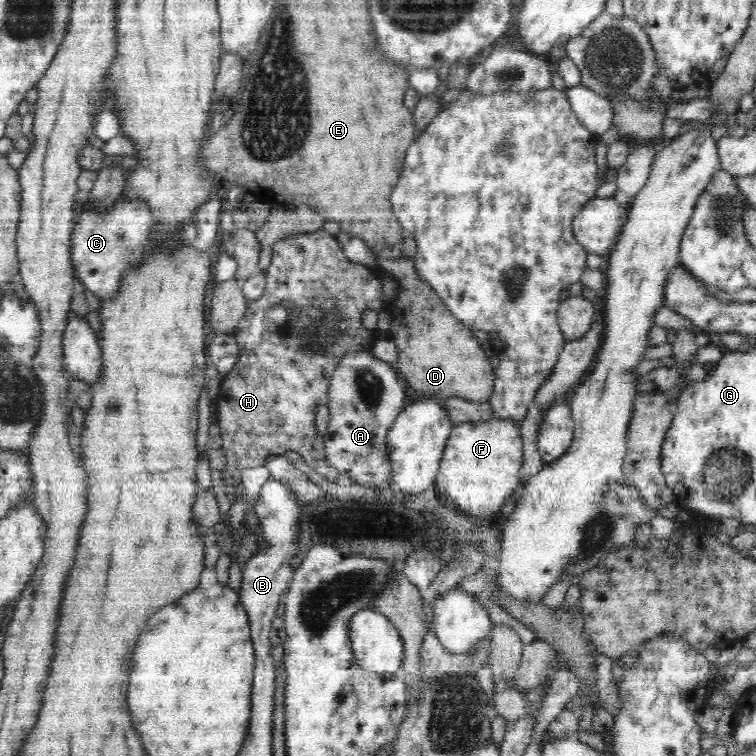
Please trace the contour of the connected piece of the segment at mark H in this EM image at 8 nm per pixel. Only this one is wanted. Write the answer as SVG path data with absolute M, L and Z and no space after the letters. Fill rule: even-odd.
M322 229L313 233L304 233L283 238L274 244L273 251L271 252L271 263L265 274L265 279L267 281L265 294L255 302L248 303L247 312L233 332L239 347L239 358L235 368L232 369L232 372L222 380L219 393L214 400L214 403L216 404L215 412L217 413L217 424L219 425L223 442L223 453L226 457L226 464L221 471L221 478L224 480L224 484L229 484L231 479L236 481L235 479L239 472L246 470L247 468L262 466L266 457L272 455L284 455L289 450L297 452L299 456L301 456L300 458L302 458L312 470L320 473L321 476L326 478L326 480L329 480L330 482L342 480L339 472L334 467L330 466L326 460L323 447L323 436L320 435L317 440L317 408L321 404L324 404L324 402L327 402L327 392L331 383L332 375L334 374L334 370L336 370L340 365L340 362L344 359L344 356L353 353L368 353L373 348L372 340L375 332L364 328L361 321L363 315L367 313L367 310L380 311L383 309L384 298L382 295L382 284L378 271L379 269L377 268L368 268L364 265L352 262L346 257L346 255L344 255L336 236L330 235ZM285 301L290 301L290 303L292 303L292 307L294 307L294 319L288 326L281 329L283 333L269 333L267 325L267 310L280 307Z

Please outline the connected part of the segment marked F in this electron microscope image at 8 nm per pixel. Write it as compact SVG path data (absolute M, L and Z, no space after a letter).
M495 417L489 422L454 426L439 464L434 487L442 499L462 514L486 519L500 511L516 490L523 465L521 424Z

